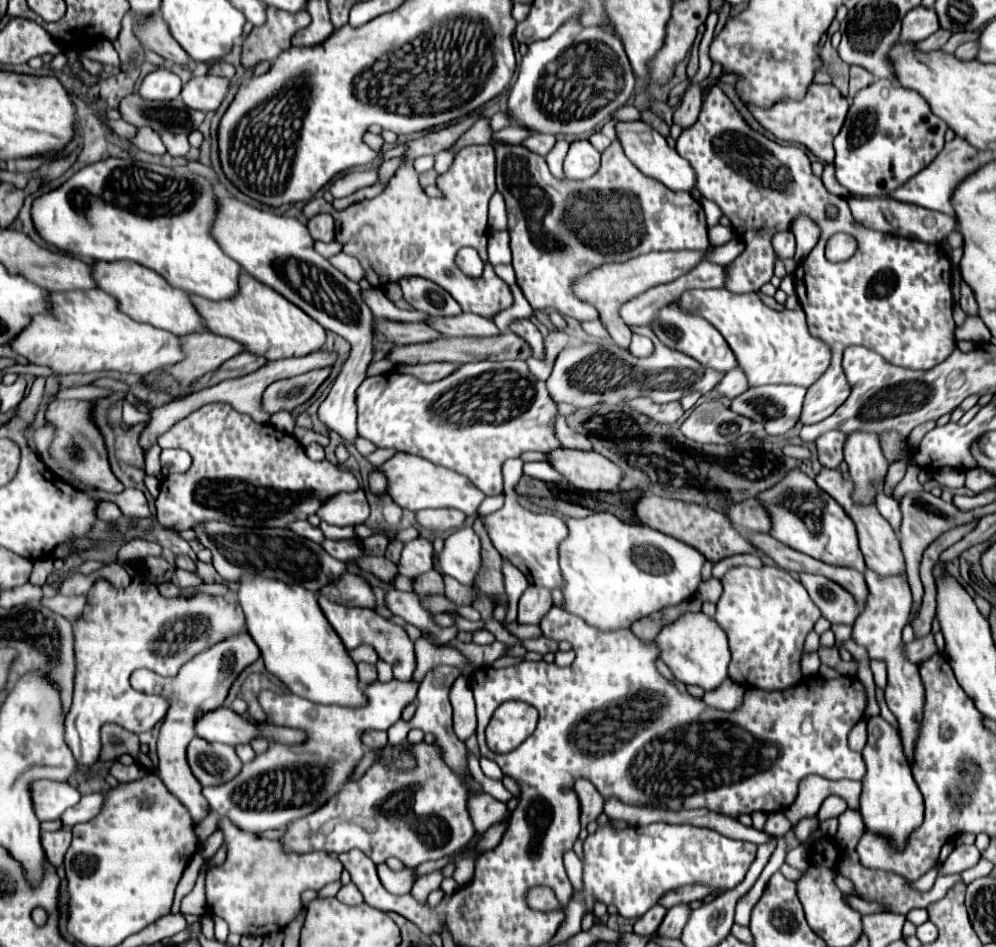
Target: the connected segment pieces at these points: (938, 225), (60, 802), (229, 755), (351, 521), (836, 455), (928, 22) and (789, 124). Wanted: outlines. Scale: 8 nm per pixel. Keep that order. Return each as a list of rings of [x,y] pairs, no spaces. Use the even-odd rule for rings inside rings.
[[[848,198],[852,216],[856,222],[860,222],[862,226],[870,228],[870,230],[878,230],[884,234],[892,234],[892,236],[902,236],[902,238],[916,238],[920,242],[928,242],[928,244],[940,244],[956,226],[954,218],[950,218],[948,214],[936,212],[936,210],[926,210],[922,206],[910,206],[904,202],[898,202],[894,198]]]
[[[34,780],[30,784],[30,798],[34,802],[34,812],[40,822],[44,820],[58,820],[62,812],[74,806],[80,800],[80,792],[56,780]]]
[[[194,738],[188,746],[188,762],[202,786],[220,786],[230,782],[242,770],[242,762],[228,744]]]
[[[364,490],[342,492],[328,498],[316,512],[316,516],[334,526],[354,526],[364,524],[370,516],[370,506]]]
[[[832,430],[830,434],[824,434],[816,442],[816,456],[818,462],[824,468],[838,468],[840,462],[844,460],[844,444],[846,444],[846,434],[840,434],[838,430]]]
[[[916,6],[902,20],[900,40],[902,42],[920,42],[920,40],[926,40],[930,34],[934,34],[938,28],[940,28],[940,24],[938,24],[938,16],[936,16],[934,8]]]
[[[812,84],[802,100],[782,100],[770,110],[762,110],[762,108],[756,108],[756,106],[748,106],[748,110],[778,140],[804,144],[814,156],[818,156],[822,162],[830,164],[830,162],[834,162],[832,140],[844,124],[848,106],[850,106],[848,100],[840,94],[840,90],[836,86],[832,86],[832,84]]]

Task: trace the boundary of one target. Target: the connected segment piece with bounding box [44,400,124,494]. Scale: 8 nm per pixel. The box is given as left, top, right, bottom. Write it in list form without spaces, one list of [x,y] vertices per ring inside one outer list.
[[[54,400],[48,404],[44,418],[48,424],[54,426],[54,440],[50,444],[48,454],[62,470],[66,470],[84,488],[104,490],[112,494],[120,494],[124,490],[122,482],[110,470],[104,438],[92,418],[92,402]]]

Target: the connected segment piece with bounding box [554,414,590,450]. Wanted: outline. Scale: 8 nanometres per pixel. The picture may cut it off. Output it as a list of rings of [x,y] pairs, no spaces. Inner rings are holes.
[[[558,414],[558,418],[554,420],[554,434],[558,438],[558,442],[564,448],[578,448],[578,450],[590,450],[590,442],[584,434],[576,434],[568,428],[566,420],[562,414]]]

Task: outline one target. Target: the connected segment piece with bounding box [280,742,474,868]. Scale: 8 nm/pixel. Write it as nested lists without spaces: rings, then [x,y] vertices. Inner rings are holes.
[[[414,744],[412,752],[416,756],[418,766],[410,772],[396,772],[390,770],[386,764],[374,764],[368,772],[354,782],[348,782],[330,798],[324,806],[316,812],[302,816],[290,822],[284,828],[280,838],[284,852],[306,854],[314,850],[324,850],[328,854],[348,852],[352,848],[362,850],[374,864],[386,862],[388,858],[398,858],[406,868],[414,868],[428,860],[440,860],[444,856],[452,856],[466,848],[466,844],[474,838],[474,826],[470,822],[466,802],[468,802],[468,788],[460,782],[460,778],[442,762],[440,750],[432,744]]]

